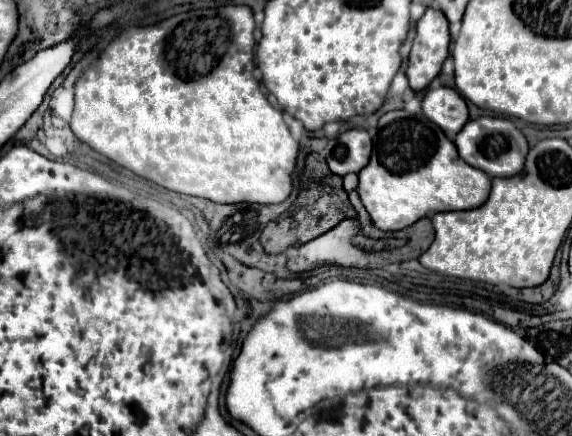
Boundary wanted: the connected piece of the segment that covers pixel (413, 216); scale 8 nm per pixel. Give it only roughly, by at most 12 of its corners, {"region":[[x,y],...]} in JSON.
{"region":[[423,114],[379,118],[359,198],[379,230],[477,208],[491,178]]}

